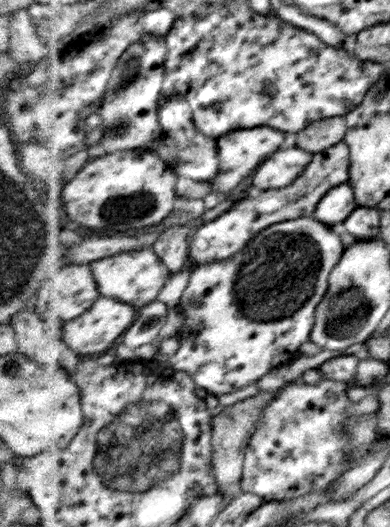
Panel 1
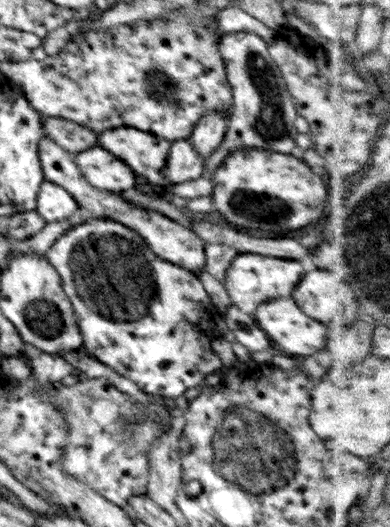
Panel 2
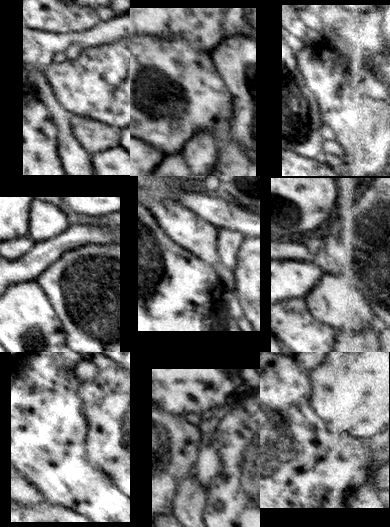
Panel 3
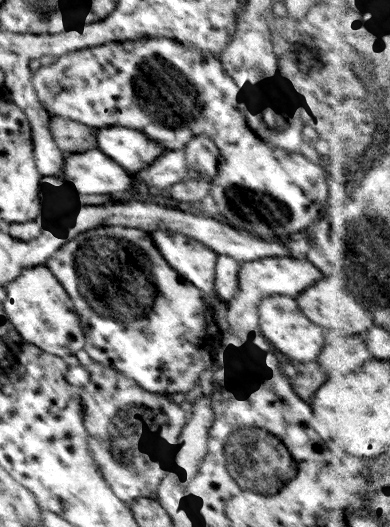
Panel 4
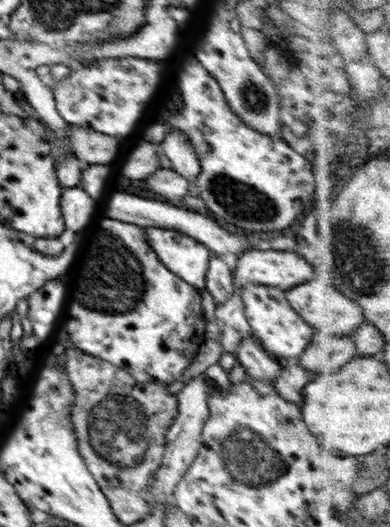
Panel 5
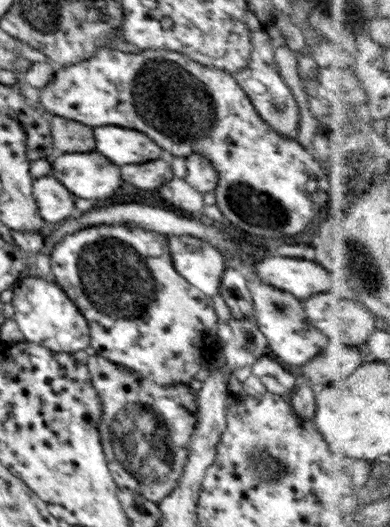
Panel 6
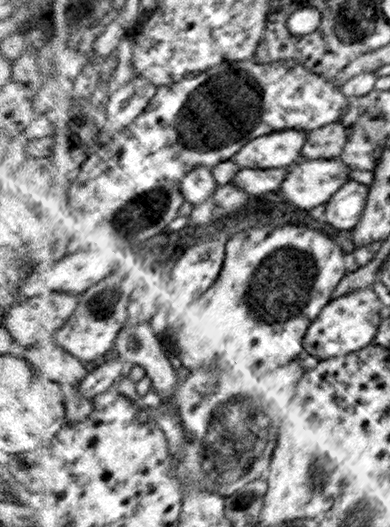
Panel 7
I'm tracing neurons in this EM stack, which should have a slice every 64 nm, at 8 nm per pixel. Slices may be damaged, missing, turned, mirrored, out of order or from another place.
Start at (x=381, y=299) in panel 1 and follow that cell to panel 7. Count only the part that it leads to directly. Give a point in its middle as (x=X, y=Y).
(x=346, y=324)

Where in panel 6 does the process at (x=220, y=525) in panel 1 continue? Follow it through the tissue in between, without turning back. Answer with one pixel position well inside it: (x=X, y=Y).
(x=145, y=516)

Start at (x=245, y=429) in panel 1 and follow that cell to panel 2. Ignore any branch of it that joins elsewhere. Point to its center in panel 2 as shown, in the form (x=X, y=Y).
(x=165, y=461)

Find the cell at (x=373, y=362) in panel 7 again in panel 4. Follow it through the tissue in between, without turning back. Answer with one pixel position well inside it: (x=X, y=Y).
(x=32, y=419)

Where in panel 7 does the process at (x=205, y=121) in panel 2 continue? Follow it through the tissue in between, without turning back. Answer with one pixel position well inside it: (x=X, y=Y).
(x=198, y=184)

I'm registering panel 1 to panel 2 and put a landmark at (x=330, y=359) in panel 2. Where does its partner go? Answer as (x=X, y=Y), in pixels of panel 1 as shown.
(x=59, y=359)

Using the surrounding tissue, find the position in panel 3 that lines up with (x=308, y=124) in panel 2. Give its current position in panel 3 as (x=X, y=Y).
(x=329, y=128)

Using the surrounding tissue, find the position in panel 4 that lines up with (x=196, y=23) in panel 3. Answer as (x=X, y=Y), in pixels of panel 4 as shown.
(x=200, y=16)

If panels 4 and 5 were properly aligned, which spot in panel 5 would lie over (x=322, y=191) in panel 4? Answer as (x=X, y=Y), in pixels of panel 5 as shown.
(x=308, y=184)

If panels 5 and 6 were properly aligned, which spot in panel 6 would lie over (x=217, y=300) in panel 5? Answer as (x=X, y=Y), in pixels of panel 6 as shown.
(x=230, y=306)

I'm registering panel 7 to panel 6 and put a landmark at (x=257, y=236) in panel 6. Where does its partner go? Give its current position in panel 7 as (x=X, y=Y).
(x=138, y=244)

